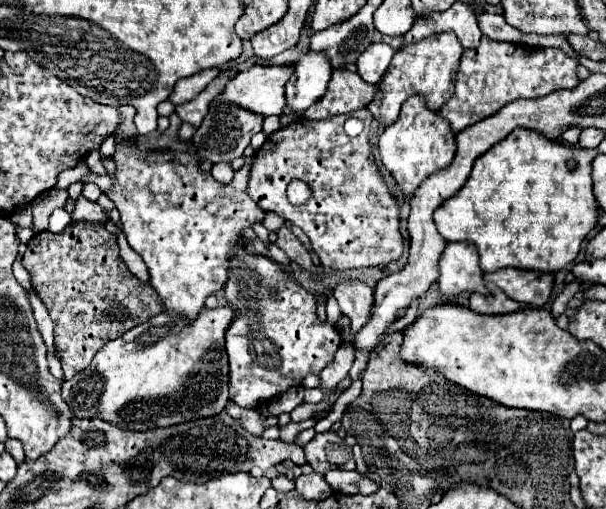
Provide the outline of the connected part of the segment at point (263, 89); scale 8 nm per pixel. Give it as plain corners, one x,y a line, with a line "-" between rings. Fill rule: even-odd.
255,65
227,85
217,99
227,99
259,115
283,115
285,113
285,83
293,75
295,65
261,67

